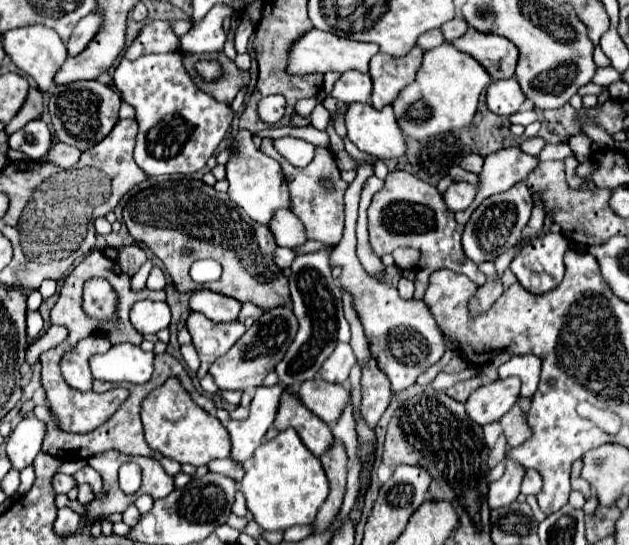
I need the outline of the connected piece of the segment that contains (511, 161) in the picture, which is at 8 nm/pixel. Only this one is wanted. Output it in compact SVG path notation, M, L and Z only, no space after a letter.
M508 147L488 155L484 161L484 169L480 173L482 185L478 187L478 197L466 211L456 213L456 221L464 225L470 219L476 205L480 205L486 197L494 193L504 193L516 183L526 181L526 177L536 169L536 165L538 157L524 153L520 147Z

